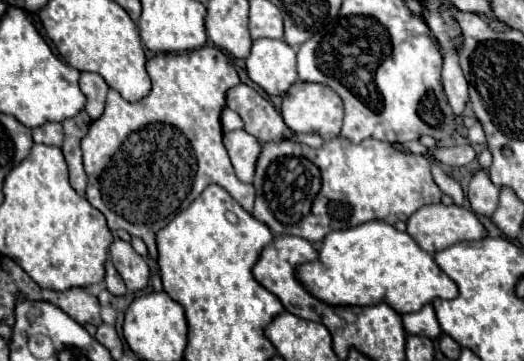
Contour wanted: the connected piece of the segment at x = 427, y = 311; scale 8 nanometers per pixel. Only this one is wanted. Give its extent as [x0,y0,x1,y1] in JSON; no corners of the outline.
[403,305,441,339]

